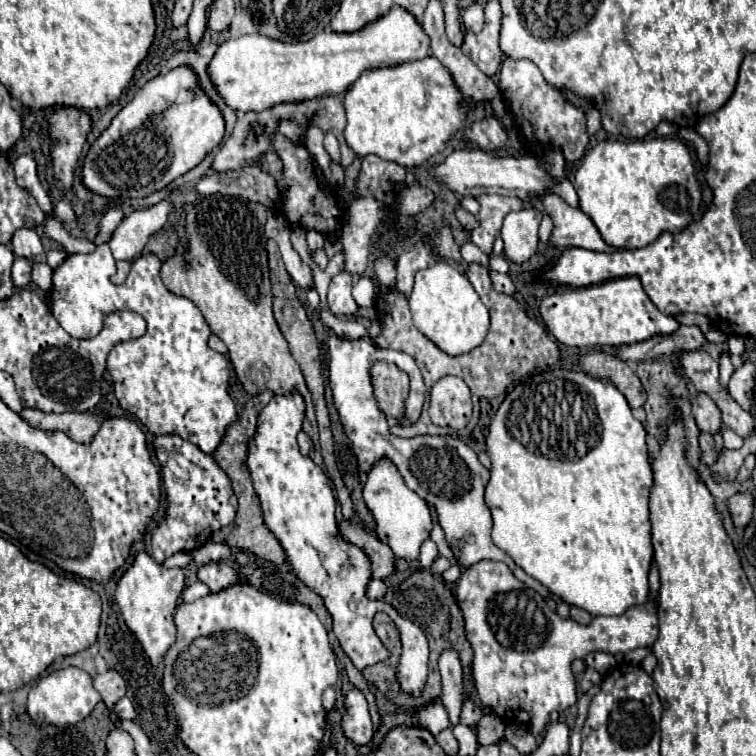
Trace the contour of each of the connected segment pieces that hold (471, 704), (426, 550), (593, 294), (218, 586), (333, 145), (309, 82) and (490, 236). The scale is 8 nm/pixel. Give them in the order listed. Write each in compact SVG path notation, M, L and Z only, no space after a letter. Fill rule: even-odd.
M464 698L462 712L460 712L460 724L472 728L472 726L478 724L478 720L482 718L482 714L484 714L484 710L472 698Z
M428 538L424 544L422 544L422 550L420 550L420 564L426 564L426 566L432 566L432 562L438 558L438 548L436 544Z
M636 276L606 280L586 288L560 288L540 302L540 314L554 338L566 346L600 348L600 346L630 346L658 334L678 330L678 320L662 314Z
M212 562L212 564L200 566L198 578L200 578L200 582L208 584L212 588L212 592L220 592L220 590L236 584L238 578L242 578L242 574L240 574L240 570L230 568L226 562Z
M326 134L326 138L324 138L324 148L326 148L326 152L330 154L332 162L340 164L340 146L338 146L338 140L334 134Z
M394 6L388 14L368 22L356 32L322 30L308 42L280 42L258 32L230 38L218 46L208 72L228 106L238 112L266 110L280 102L302 102L324 94L346 92L362 72L398 66L420 60L430 52L430 38L420 22L402 6Z
M498 194L478 196L478 202L480 202L480 212L478 212L480 226L470 232L470 240L486 254L492 254L492 246L494 240L500 236L504 216L512 210L522 210L534 204L534 202L524 202L520 198L508 198Z

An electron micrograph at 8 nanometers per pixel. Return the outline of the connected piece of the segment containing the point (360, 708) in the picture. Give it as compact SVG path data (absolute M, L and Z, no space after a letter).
M360 690L348 692L346 694L346 708L348 708L348 712L342 720L346 738L350 738L358 746L368 744L372 740L374 726L368 716L368 702L366 702L364 694Z

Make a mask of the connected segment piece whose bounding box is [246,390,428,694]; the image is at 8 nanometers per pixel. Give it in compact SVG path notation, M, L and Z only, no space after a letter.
M292 390L286 394L276 394L258 414L256 432L248 442L246 466L262 504L264 524L278 538L296 576L322 596L334 620L334 634L356 668L366 668L390 656L372 628L372 618L376 612L390 614L402 636L402 654L398 664L400 688L408 694L420 694L428 674L428 640L424 632L414 622L402 618L392 604L370 600L366 596L366 586L372 578L370 558L362 548L342 538L334 516L336 500L330 486L332 482L322 468L318 468L298 450L296 434L302 430L304 410L306 404L300 392Z

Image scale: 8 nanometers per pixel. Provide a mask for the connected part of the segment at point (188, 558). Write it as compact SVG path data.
M176 552L170 558L164 560L166 568L186 568L192 562L192 554L190 552Z

